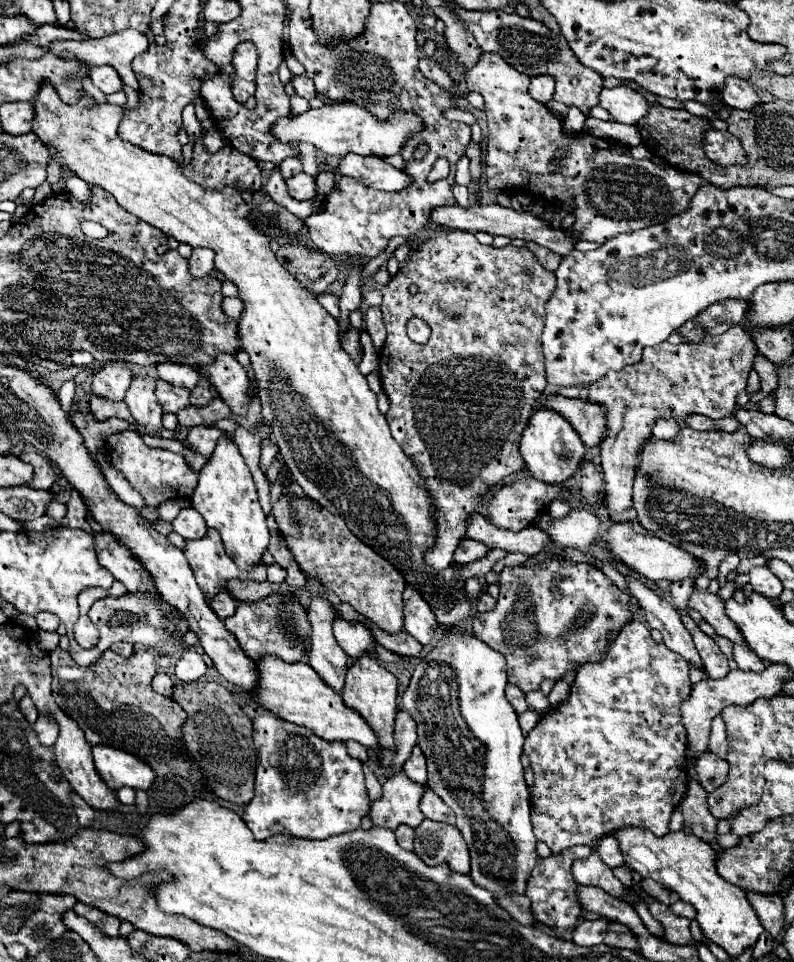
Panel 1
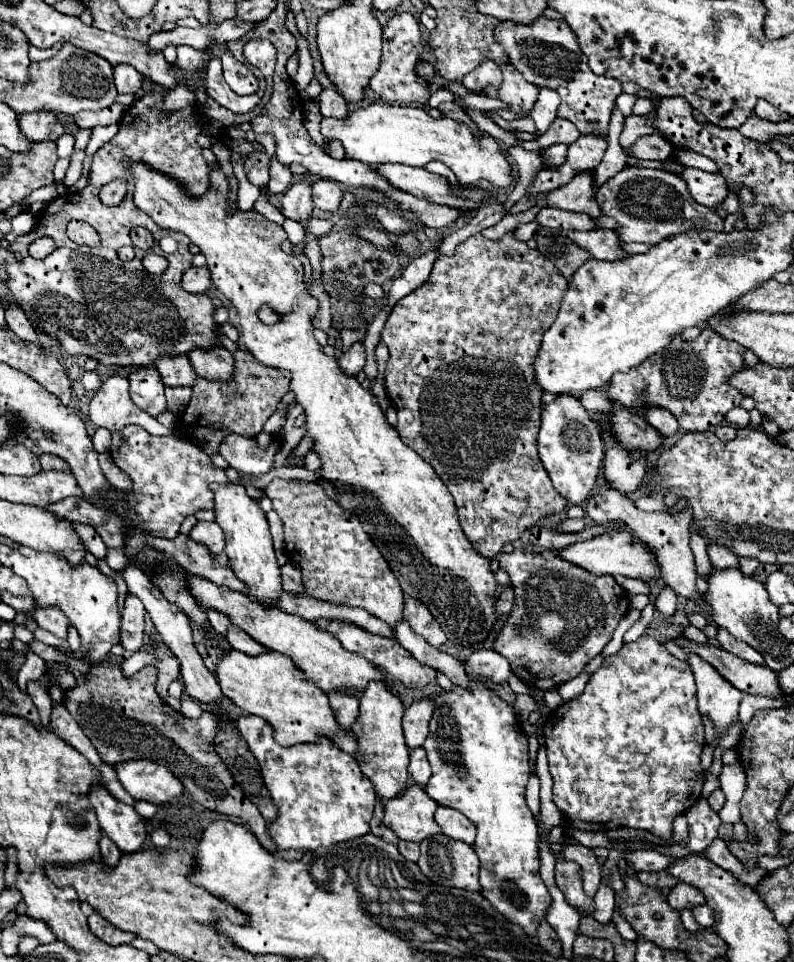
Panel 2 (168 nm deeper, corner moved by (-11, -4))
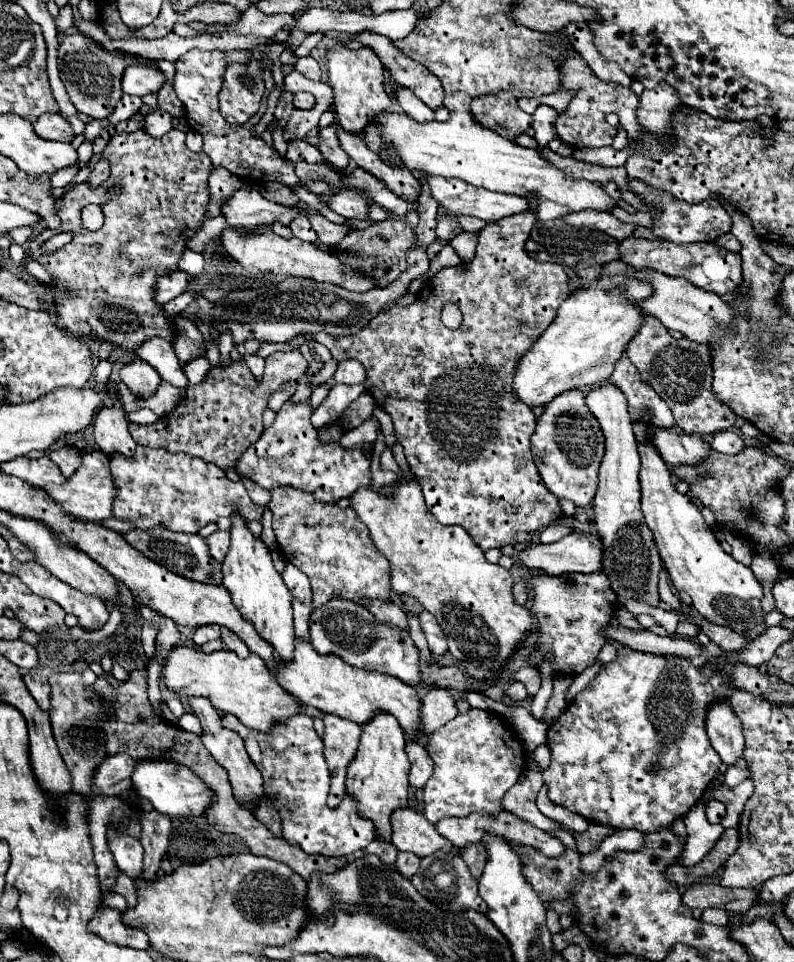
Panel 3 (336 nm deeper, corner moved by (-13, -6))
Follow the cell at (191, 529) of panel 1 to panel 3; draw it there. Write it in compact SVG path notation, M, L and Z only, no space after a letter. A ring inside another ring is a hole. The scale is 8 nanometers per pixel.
M225 530L213 532L213 534L207 538L207 544L209 544L209 548L211 548L211 556L213 556L217 562L223 562L225 554L227 554L227 548L229 548L229 532L225 532Z

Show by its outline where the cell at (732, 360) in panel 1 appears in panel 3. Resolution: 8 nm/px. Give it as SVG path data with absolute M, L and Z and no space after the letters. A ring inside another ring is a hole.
M653 316L645 318L645 326L635 334L627 346L627 356L641 374L641 380L649 384L659 396L665 396L676 425L686 434L715 434L735 426L737 414L721 402L713 388L713 352L707 344L697 344L689 338L675 340L667 328Z

